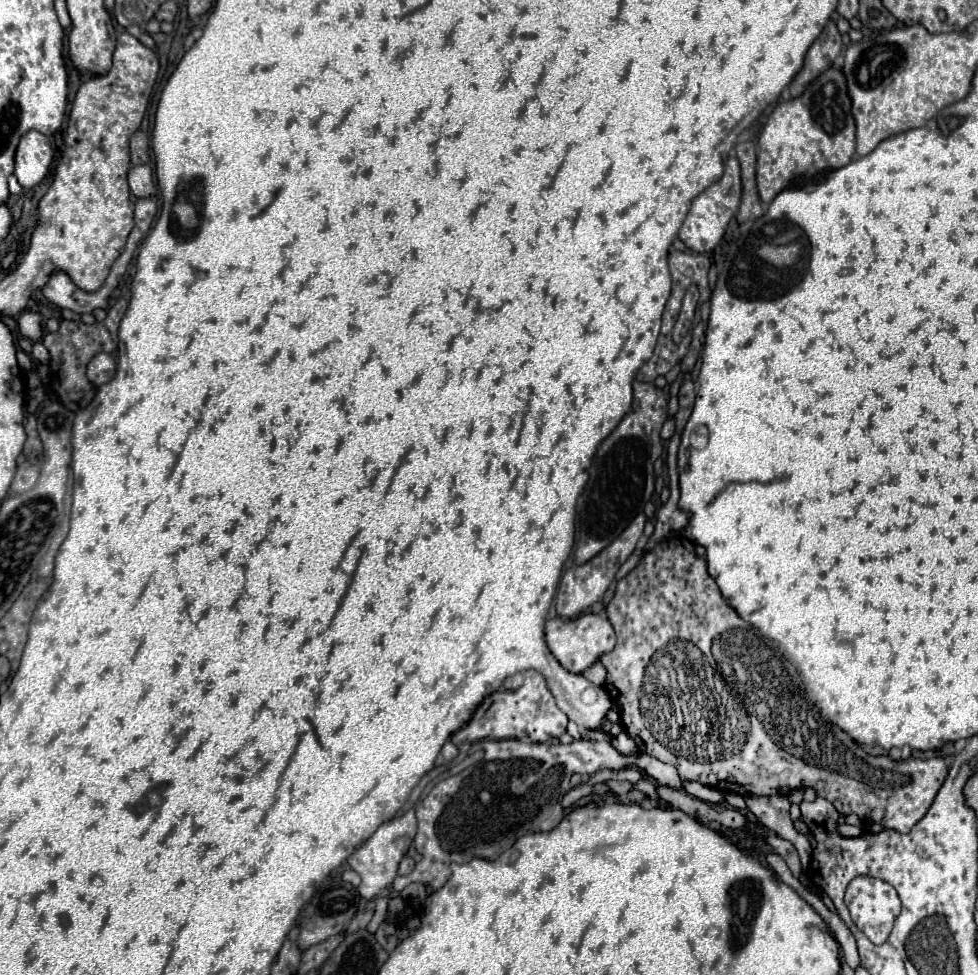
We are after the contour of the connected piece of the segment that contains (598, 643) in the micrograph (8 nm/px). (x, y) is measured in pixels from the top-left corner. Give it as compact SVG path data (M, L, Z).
M587 613L577 619L569 619L565 623L561 617L547 621L545 637L547 637L547 647L551 649L555 659L571 673L583 673L585 669L589 669L595 661L599 661L605 653L613 651L615 647L615 631L609 619L599 617L599 615L587 615Z

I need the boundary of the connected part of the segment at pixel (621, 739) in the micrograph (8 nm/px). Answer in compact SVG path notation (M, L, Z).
M619 733L619 735L609 735L609 743L621 753L621 755L637 755L639 747L637 743L627 735L627 733Z

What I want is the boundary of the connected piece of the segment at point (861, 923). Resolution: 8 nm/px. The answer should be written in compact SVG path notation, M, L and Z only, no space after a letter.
M855 877L847 891L845 891L845 905L849 907L849 913L851 913L851 919L853 923L857 925L859 931L863 931L871 943L875 945L881 945L885 943L885 939L889 937L891 929L893 929L893 923L901 911L901 901L897 897L897 891L881 881L881 879L875 879L875 877Z

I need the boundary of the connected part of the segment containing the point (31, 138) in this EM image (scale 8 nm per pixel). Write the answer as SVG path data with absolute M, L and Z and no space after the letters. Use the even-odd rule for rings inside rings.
M29 131L21 137L15 153L15 177L21 187L35 187L43 181L53 161L53 149L47 137L39 131Z

